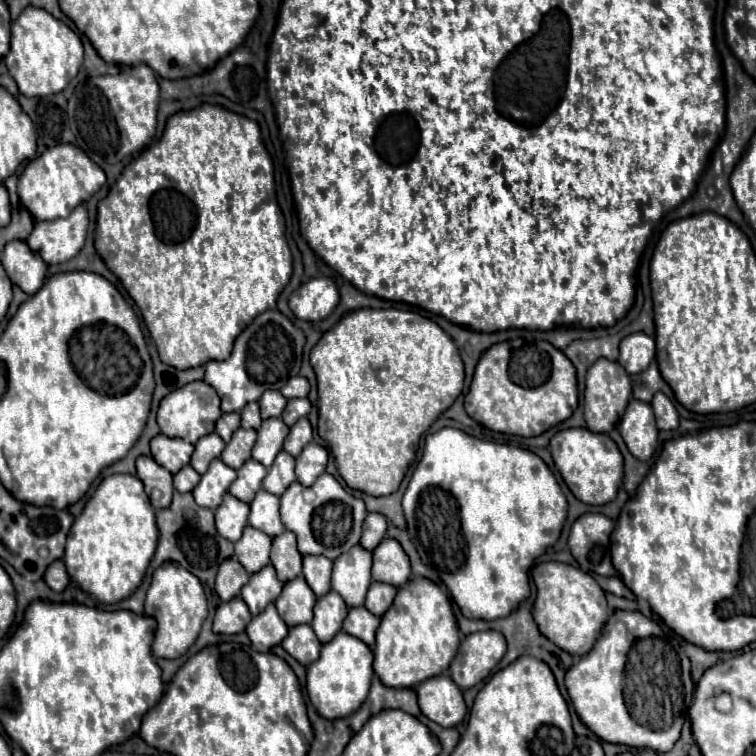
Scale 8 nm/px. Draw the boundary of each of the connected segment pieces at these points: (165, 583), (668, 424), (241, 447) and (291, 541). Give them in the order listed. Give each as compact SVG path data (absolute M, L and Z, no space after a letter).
M163 563L155 573L145 599L145 615L155 617L157 631L153 641L153 655L157 659L177 659L181 657L197 639L201 625L207 617L205 591L195 575L189 575L177 563Z
M657 393L651 401L651 407L653 407L653 413L657 417L657 427L663 429L663 431L675 431L679 427L679 417L677 417L677 411L673 407L673 403L669 401L667 395L663 393Z
M237 429L231 437L231 441L225 445L225 451L221 455L221 461L235 471L241 469L241 465L251 457L251 449L255 445L257 433L253 429Z
M291 531L273 539L271 547L271 565L277 571L277 579L287 583L301 575L301 553L297 551L297 539Z

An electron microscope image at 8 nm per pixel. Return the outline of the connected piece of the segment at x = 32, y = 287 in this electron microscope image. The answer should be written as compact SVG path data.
M25 241L7 243L1 255L1 263L9 279L19 285L27 295L33 295L41 289L47 265L35 251L29 251L29 245Z

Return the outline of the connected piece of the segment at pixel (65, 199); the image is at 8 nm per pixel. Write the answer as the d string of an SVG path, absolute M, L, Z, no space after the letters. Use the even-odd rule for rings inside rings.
M55 145L41 157L27 163L19 177L19 199L37 221L53 221L69 215L77 205L85 203L105 183L105 173L79 147Z

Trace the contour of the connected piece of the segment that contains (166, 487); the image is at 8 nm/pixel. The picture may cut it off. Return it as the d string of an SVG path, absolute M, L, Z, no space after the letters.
M139 457L137 477L145 485L145 491L155 509L169 507L173 495L173 475L165 471L165 467L161 467L153 457Z

